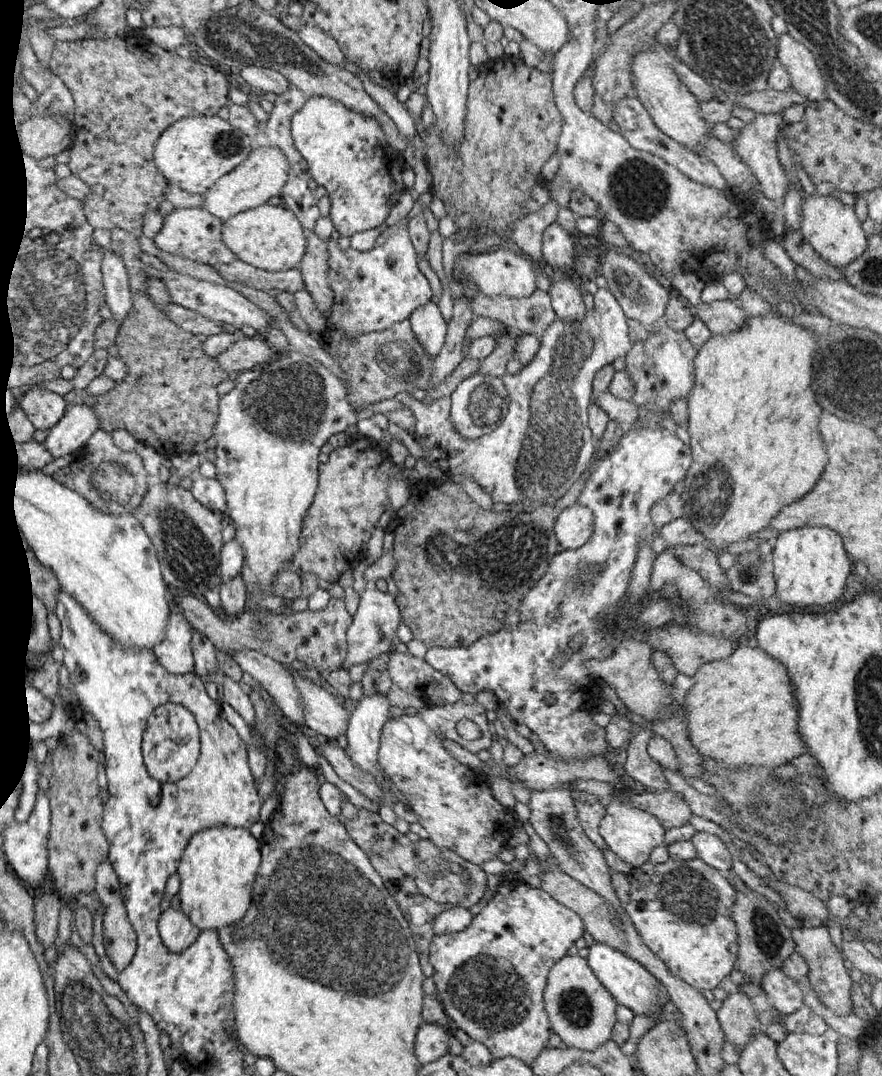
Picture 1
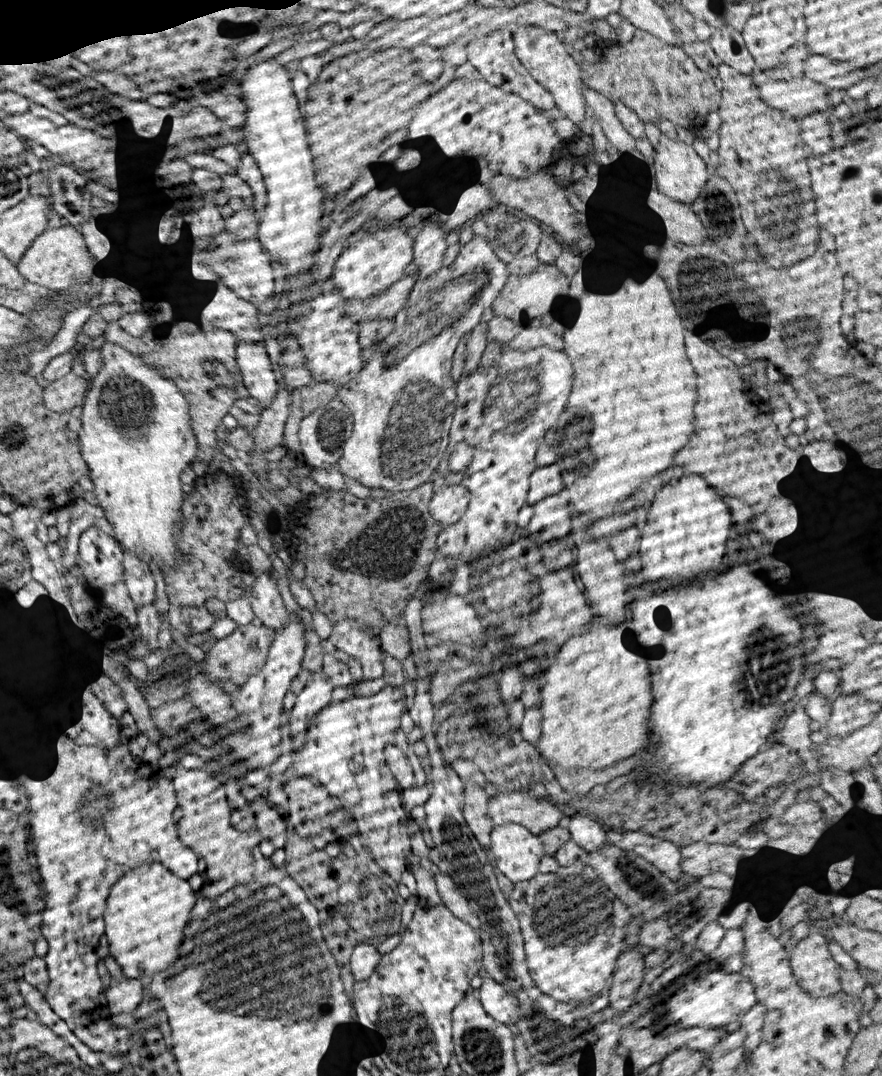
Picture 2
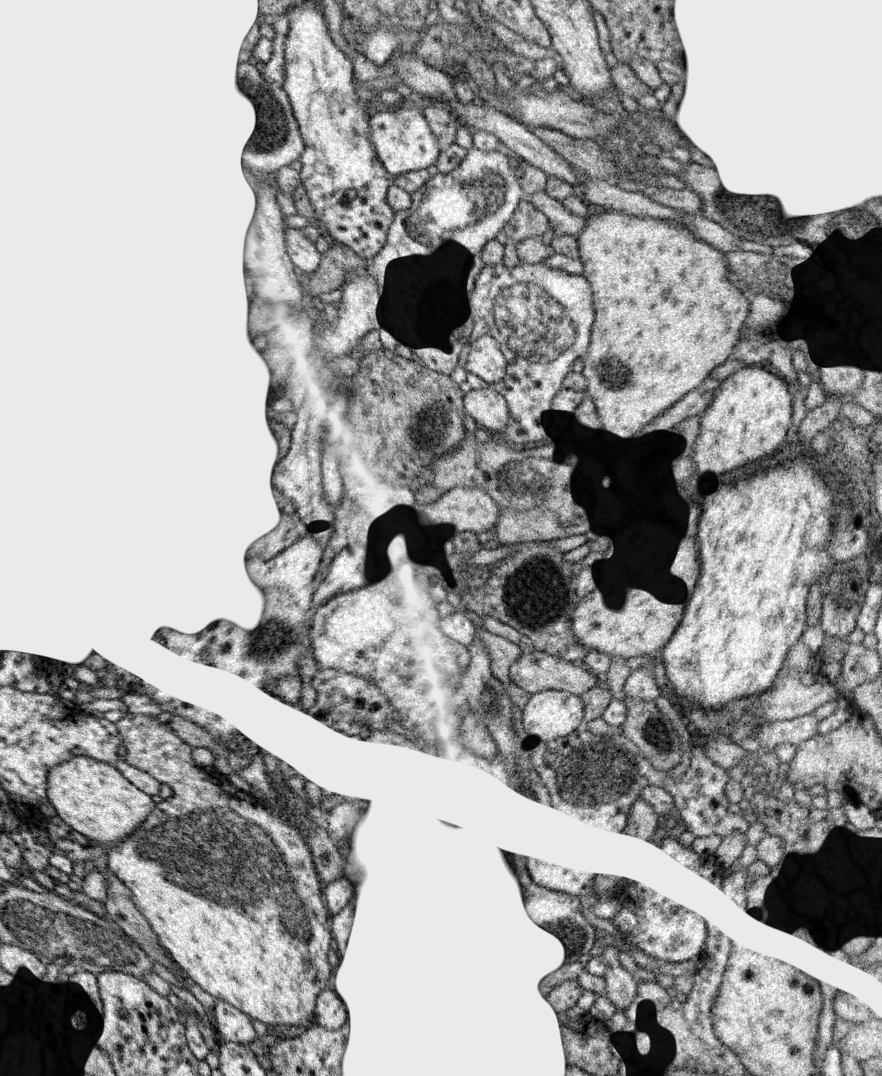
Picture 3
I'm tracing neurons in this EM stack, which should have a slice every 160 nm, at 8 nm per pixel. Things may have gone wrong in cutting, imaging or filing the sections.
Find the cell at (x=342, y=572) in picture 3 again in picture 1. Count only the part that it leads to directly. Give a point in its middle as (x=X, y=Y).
(x=365, y=724)

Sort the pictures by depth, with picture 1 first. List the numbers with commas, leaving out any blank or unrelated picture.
1, 2, 3

